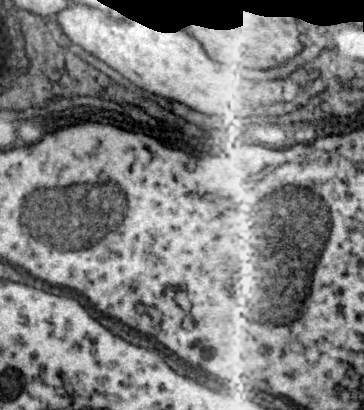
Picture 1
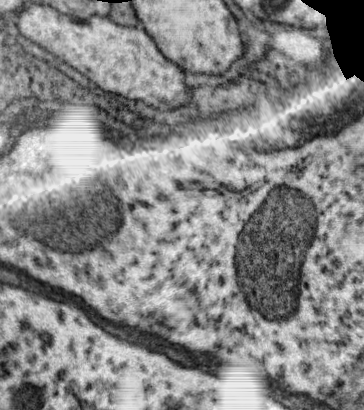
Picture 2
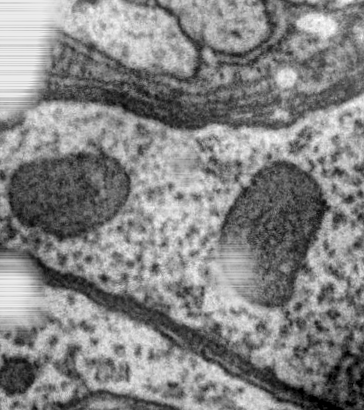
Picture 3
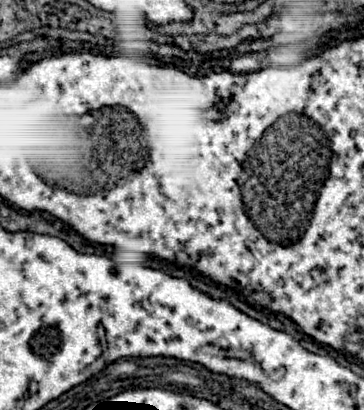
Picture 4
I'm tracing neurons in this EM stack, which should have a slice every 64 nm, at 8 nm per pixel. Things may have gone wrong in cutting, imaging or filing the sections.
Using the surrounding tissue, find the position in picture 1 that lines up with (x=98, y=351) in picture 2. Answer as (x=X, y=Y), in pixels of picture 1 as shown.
(x=95, y=343)

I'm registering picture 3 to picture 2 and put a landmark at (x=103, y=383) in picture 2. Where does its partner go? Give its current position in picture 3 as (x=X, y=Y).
(x=103, y=363)

